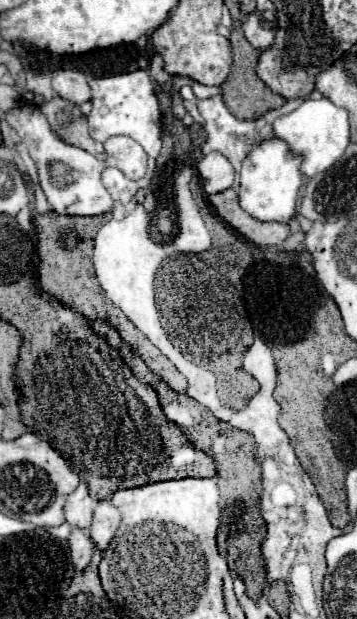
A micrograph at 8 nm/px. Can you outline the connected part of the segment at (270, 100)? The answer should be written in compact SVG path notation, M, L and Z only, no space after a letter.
M239 18L233 20L233 30L231 30L229 40L231 40L231 48L233 48L233 66L231 66L231 74L229 74L227 82L221 84L221 93L217 96L221 96L223 104L231 110L231 114L235 114L241 120L255 120L255 118L263 116L267 110L283 106L283 102L287 102L287 100L283 100L283 96L275 94L269 86L265 86L265 82L255 74L257 50L247 42L247 38L241 30L241 20Z

